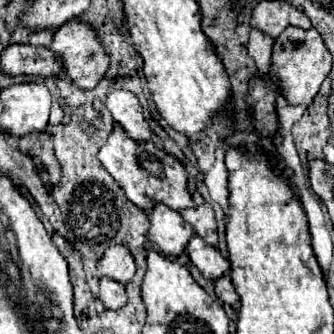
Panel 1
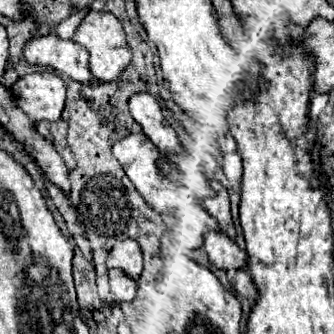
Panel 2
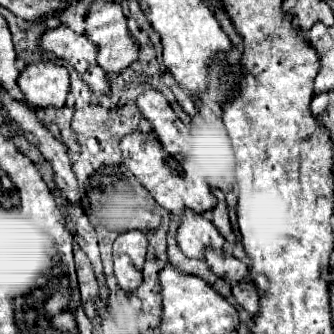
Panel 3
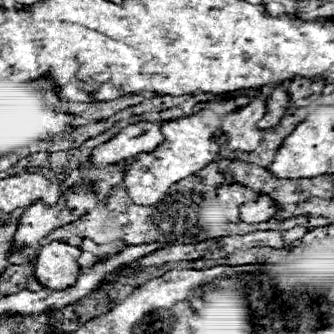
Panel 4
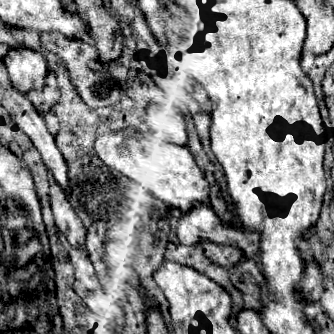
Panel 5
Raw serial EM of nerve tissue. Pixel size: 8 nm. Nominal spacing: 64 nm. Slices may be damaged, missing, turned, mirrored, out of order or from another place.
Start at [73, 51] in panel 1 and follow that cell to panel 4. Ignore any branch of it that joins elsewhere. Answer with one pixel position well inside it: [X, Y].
[39, 182]

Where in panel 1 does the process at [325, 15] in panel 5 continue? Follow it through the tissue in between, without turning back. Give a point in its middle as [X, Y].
[301, 61]

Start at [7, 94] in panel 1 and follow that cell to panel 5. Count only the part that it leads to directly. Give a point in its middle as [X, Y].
[27, 70]

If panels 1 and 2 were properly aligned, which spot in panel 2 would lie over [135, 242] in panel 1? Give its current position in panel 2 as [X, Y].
[144, 240]

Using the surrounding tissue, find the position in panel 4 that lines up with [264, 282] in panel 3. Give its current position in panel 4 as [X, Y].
[289, 77]

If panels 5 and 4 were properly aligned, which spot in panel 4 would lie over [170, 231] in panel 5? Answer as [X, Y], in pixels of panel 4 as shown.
[248, 153]

